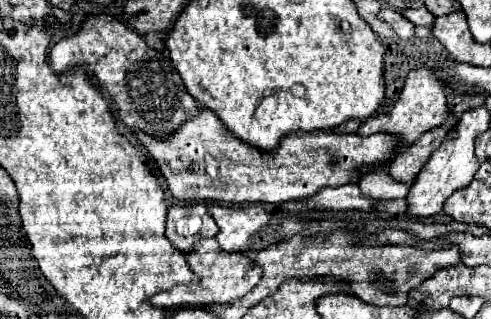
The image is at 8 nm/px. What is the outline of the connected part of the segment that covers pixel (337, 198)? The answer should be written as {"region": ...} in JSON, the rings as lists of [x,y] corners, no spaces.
{"region":[[[346,184],[340,188],[324,188],[316,196],[310,198],[312,208],[328,208],[336,212],[344,212],[344,210],[370,212],[376,204],[378,200],[364,196],[358,184]]]}

